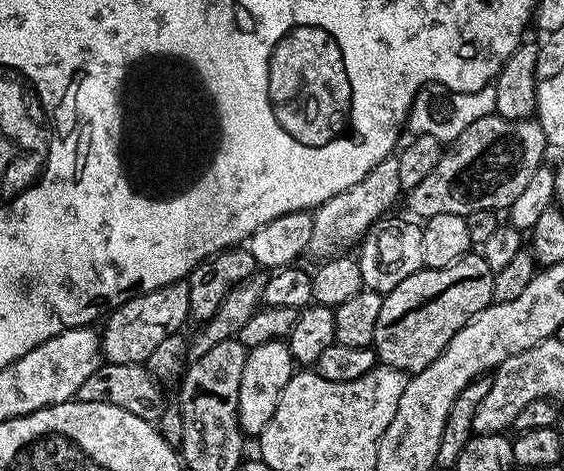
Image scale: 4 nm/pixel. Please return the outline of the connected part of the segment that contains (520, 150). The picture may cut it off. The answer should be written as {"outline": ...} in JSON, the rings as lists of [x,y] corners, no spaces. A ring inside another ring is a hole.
{"outline":[[[496,113],[486,115],[469,125],[458,141],[444,149],[437,168],[417,188],[406,191],[406,213],[426,220],[438,214],[466,215],[481,209],[506,211],[524,191],[525,184],[529,184],[533,172],[544,165],[543,153],[548,150],[545,132],[541,132],[538,121],[505,120]]]}

